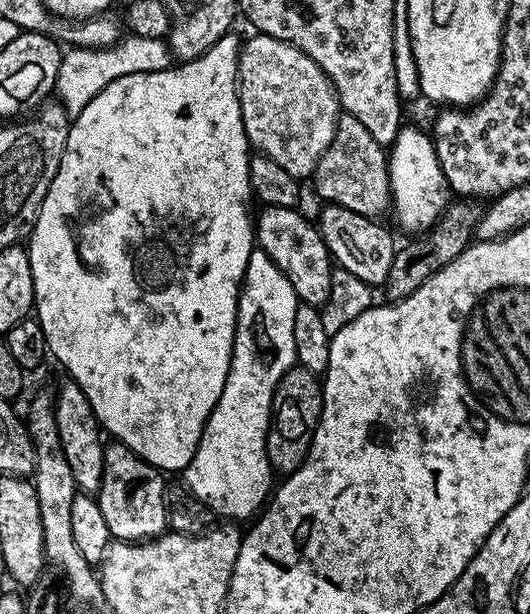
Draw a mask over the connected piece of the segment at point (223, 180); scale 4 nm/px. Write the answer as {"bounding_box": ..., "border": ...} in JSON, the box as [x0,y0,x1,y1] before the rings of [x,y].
{"bounding_box":[26,33,254,473],"border":[[[229,33],[222,36],[210,49],[206,49],[204,55],[199,55],[196,59],[190,59],[176,65],[180,67],[173,66],[167,71],[130,73],[130,77],[118,77],[118,81],[110,81],[110,85],[106,85],[106,89],[102,89],[102,93],[95,95],[90,101],[90,105],[86,105],[86,109],[82,109],[82,113],[78,113],[71,120],[68,136],[66,137],[66,145],[62,153],[62,161],[58,165],[58,173],[54,173],[54,181],[50,181],[50,189],[42,201],[40,212],[36,218],[36,225],[32,228],[32,234],[26,243],[26,250],[30,257],[30,269],[34,277],[34,293],[36,294],[34,315],[42,325],[42,333],[46,333],[49,356],[53,360],[56,358],[72,374],[69,375],[71,382],[79,385],[82,393],[86,393],[86,397],[94,409],[96,419],[100,422],[101,428],[107,434],[109,431],[112,434],[111,438],[115,442],[124,443],[131,451],[138,453],[138,457],[142,457],[151,467],[156,467],[162,473],[169,473],[168,471],[180,473],[187,467],[188,462],[192,460],[194,453],[198,449],[198,441],[202,437],[206,421],[210,417],[214,405],[218,405],[218,401],[222,397],[222,389],[226,385],[226,377],[230,373],[232,346],[234,345],[234,333],[236,332],[236,314],[240,304],[240,289],[244,282],[244,274],[248,268],[248,262],[250,261],[250,253],[254,249],[254,215],[253,212],[248,212],[247,207],[248,199],[250,200],[250,196],[253,194],[251,181],[248,180],[250,144],[242,125],[240,88],[238,86],[241,46],[241,36],[238,37],[236,33]]]}

